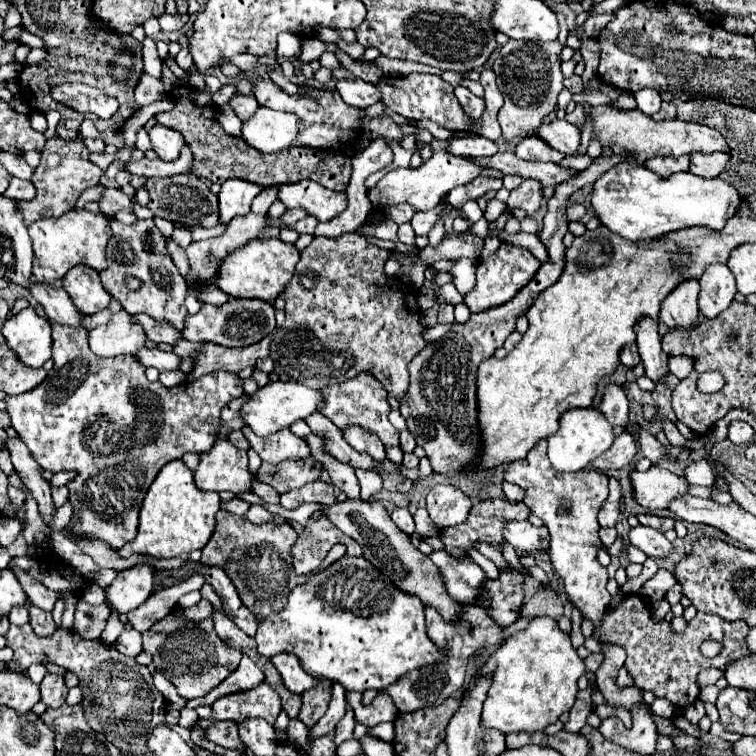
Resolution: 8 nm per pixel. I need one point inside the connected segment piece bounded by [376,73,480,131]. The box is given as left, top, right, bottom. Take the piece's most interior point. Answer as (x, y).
(415, 96)

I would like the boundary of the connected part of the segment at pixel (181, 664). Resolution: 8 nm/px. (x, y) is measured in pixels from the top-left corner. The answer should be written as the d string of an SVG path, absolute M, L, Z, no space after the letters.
M176 607L164 619L154 623L142 635L144 651L150 651L154 657L156 669L178 689L186 699L196 699L208 695L218 683L222 683L240 663L242 653L234 647L228 647L214 631L212 619L188 621L182 615L182 609Z

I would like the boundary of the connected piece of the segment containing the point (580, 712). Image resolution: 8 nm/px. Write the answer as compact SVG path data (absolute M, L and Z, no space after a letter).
M589 683L589 686L585 690L580 690L580 695L570 711L570 719L568 723L564 725L564 731L570 731L570 733L580 733L580 729L586 725L587 717L592 713L592 698L591 694L596 685Z

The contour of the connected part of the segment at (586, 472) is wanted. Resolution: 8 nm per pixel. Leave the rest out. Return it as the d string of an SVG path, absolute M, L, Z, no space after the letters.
M540 439L538 445L526 455L526 459L510 463L504 479L520 485L526 491L526 507L530 507L532 515L540 517L544 527L550 531L552 539L548 553L556 575L564 583L568 599L598 627L600 615L612 601L610 593L606 591L608 571L598 563L598 553L604 549L598 537L598 511L608 497L608 475L596 469L582 469L574 473L556 471L546 455L546 439Z

